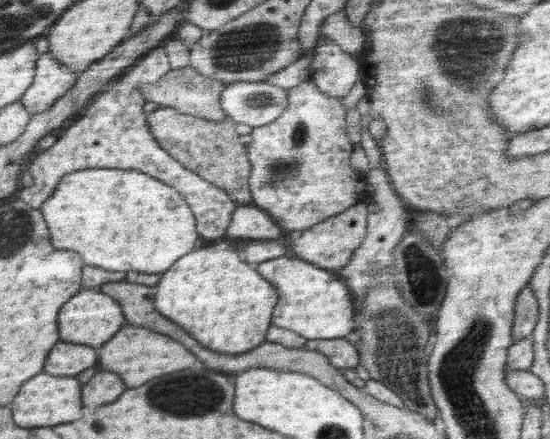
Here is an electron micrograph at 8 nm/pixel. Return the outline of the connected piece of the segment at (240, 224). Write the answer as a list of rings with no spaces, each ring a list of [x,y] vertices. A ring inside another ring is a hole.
[[[237,205],[227,228],[229,238],[275,241],[281,237],[281,228],[259,207]]]

